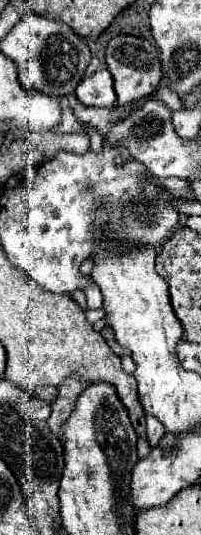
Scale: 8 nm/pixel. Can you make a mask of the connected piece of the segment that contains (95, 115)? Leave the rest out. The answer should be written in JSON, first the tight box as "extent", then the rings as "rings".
{"extent":[67,95,129,133],"rings":[[[69,95],[67,99],[69,99],[69,105],[71,105],[75,117],[79,119],[79,123],[83,123],[83,125],[87,125],[87,127],[95,127],[95,129],[99,129],[99,133],[107,133],[109,125],[113,125],[117,119],[129,115],[129,111],[125,111],[125,113],[121,113],[121,115],[113,115],[111,109],[85,107],[85,105],[81,105],[81,101],[77,101],[75,95]]]}

